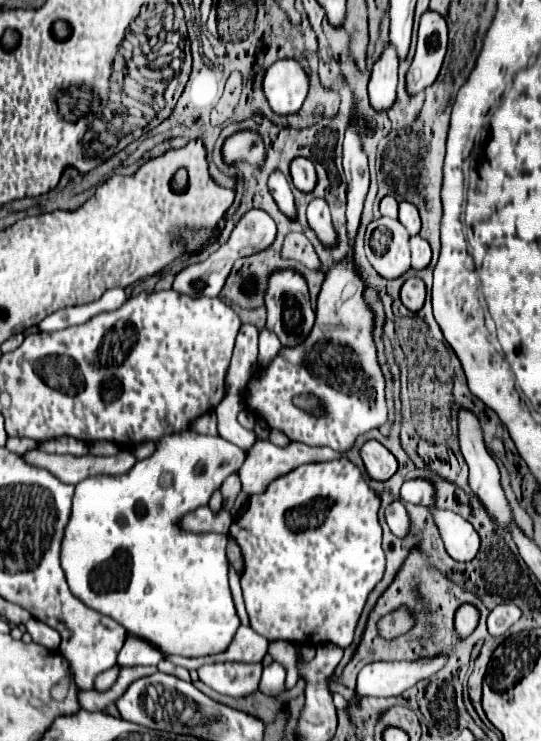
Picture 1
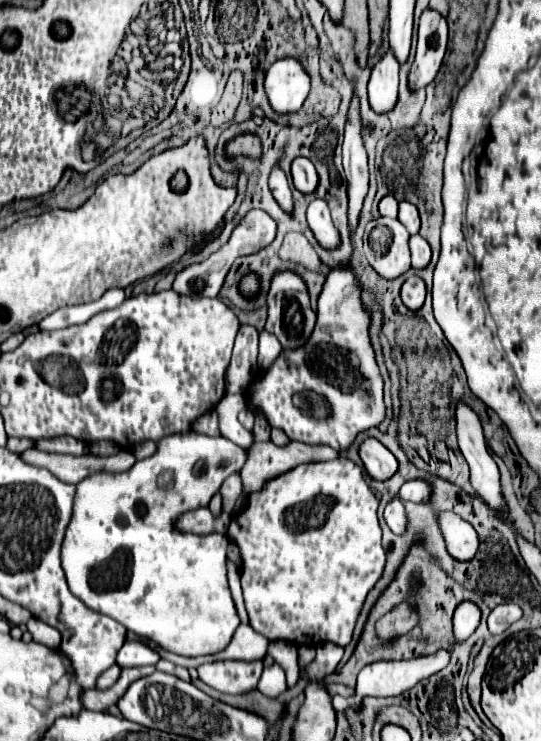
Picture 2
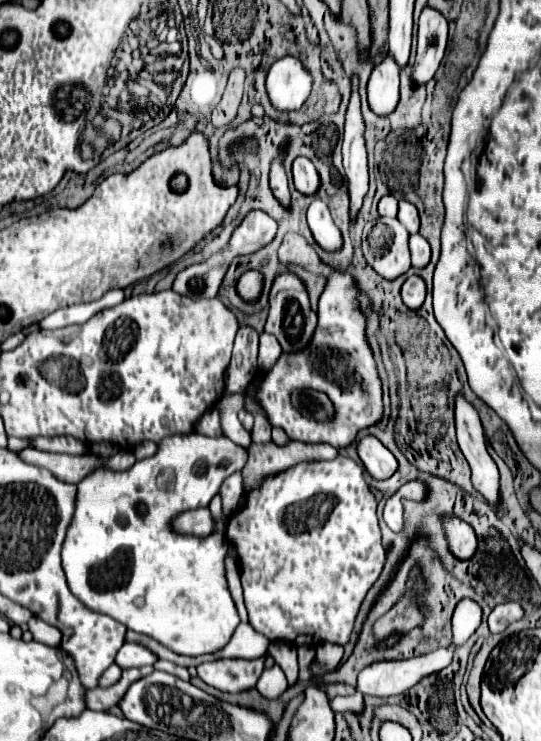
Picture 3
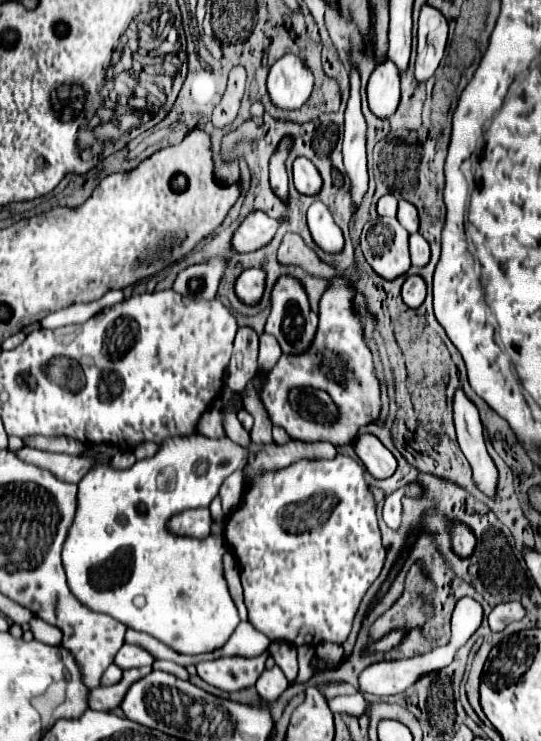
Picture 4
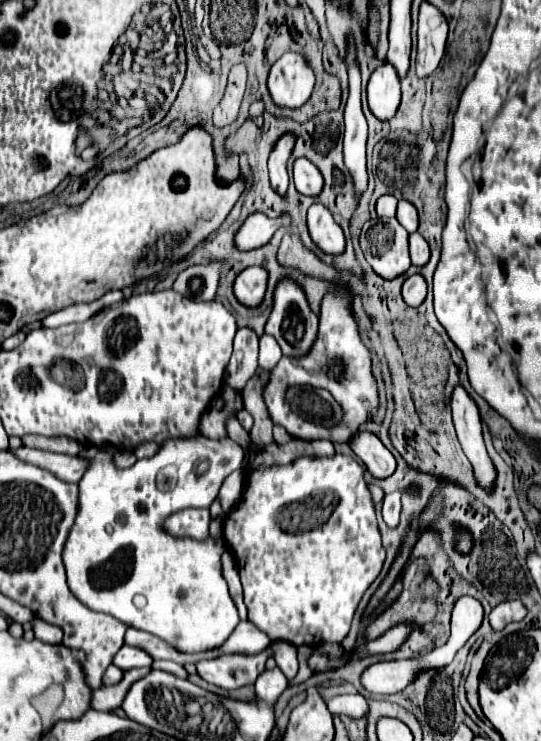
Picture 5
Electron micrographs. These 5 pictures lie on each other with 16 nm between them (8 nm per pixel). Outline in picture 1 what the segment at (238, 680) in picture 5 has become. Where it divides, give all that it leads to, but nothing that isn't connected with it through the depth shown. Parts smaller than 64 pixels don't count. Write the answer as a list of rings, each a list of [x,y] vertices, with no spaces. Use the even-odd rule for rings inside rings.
[[[216,662],[204,664],[198,668],[200,680],[214,688],[220,694],[228,696],[246,696],[258,690],[262,674],[262,664],[244,664],[244,662]]]

